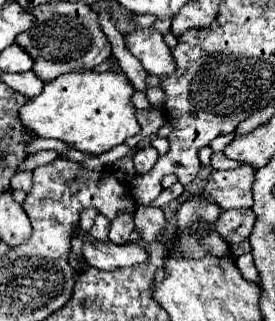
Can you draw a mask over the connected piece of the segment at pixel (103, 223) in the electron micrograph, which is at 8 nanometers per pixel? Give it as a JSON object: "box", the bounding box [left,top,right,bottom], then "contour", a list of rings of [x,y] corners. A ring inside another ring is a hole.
{"box":[90,215,110,241],"contour":[[[96,215],[96,219],[94,219],[94,225],[92,225],[92,229],[90,229],[90,233],[92,233],[92,237],[94,239],[100,239],[100,241],[106,241],[108,239],[108,229],[110,229],[110,221],[104,217],[104,215]]]}

